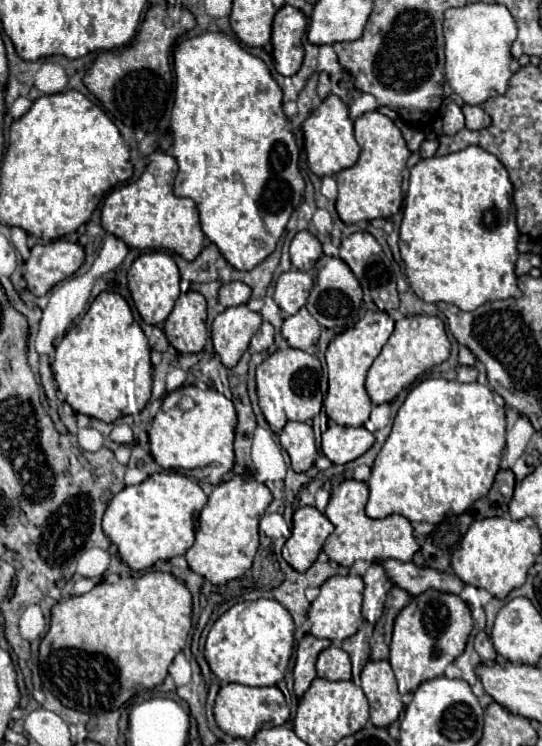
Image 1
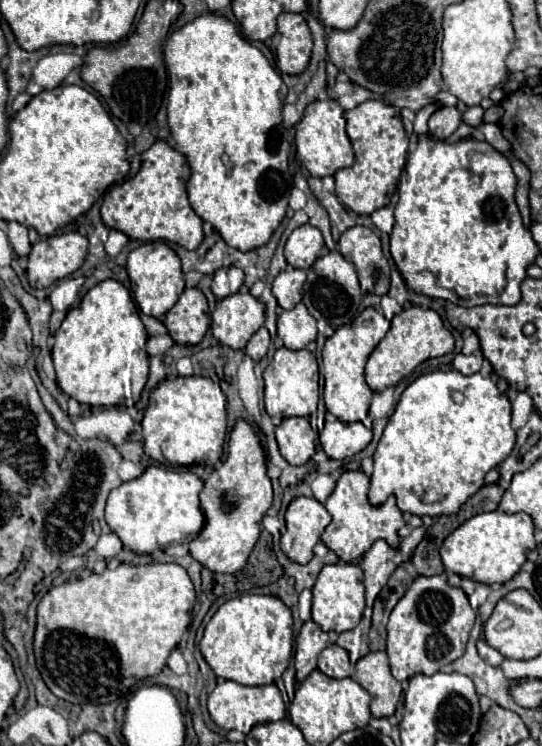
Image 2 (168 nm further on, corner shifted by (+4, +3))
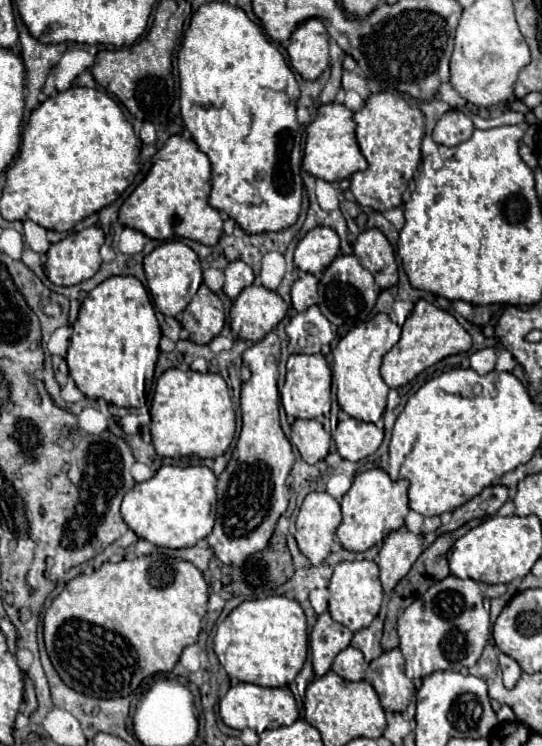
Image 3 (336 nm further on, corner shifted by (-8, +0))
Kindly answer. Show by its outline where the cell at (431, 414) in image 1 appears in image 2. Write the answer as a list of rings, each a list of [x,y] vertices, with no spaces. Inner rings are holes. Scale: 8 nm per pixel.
[[[436,370],[416,378],[400,396],[394,414],[390,416],[384,434],[374,452],[374,472],[370,480],[370,504],[380,506],[394,494],[398,508],[416,516],[456,514],[460,506],[484,486],[488,470],[504,462],[516,444],[512,428],[512,406],[504,392],[498,390],[490,376],[464,376],[458,370]]]

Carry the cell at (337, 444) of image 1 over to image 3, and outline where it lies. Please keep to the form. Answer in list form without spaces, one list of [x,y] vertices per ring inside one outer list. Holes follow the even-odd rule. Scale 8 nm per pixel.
[[[344,411],[338,415],[336,431],[332,434],[338,447],[338,453],[348,461],[360,461],[372,455],[384,438],[383,429],[378,429],[374,423],[364,423],[352,419]]]

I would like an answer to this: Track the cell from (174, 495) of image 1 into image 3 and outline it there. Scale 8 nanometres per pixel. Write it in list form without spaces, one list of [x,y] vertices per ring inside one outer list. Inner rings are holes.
[[[162,465],[158,473],[132,487],[122,501],[124,523],[140,537],[156,547],[186,549],[206,539],[214,527],[212,505],[216,503],[216,475],[208,467]]]

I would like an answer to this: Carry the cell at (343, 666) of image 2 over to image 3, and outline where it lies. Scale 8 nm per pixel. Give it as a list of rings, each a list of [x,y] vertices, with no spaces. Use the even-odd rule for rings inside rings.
[[[348,647],[348,649],[344,649],[336,655],[332,671],[338,673],[346,681],[362,681],[364,673],[366,673],[366,667],[368,667],[368,663],[364,661],[362,651],[358,651],[354,647]]]

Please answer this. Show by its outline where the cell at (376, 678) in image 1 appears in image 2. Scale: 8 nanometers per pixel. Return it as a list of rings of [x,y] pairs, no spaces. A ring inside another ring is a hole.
[[[368,652],[356,662],[356,680],[372,696],[372,716],[392,716],[402,694],[400,682],[390,674],[386,652]]]

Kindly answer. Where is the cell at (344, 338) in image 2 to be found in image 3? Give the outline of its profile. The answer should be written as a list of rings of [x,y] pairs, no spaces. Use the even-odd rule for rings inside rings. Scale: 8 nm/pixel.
[[[386,313],[374,315],[370,321],[360,323],[346,337],[340,339],[332,352],[332,379],[338,385],[338,403],[350,417],[366,423],[376,423],[384,409],[390,387],[380,377],[380,365],[386,351],[390,351],[400,339],[400,325],[394,323]]]

